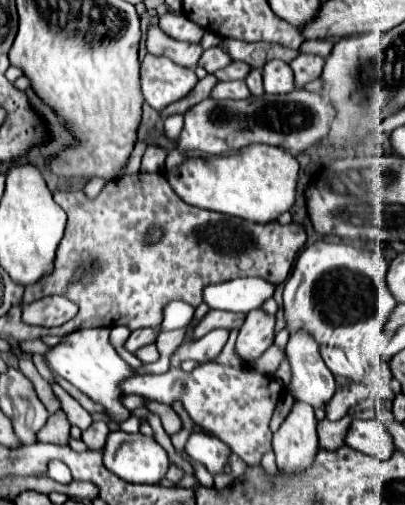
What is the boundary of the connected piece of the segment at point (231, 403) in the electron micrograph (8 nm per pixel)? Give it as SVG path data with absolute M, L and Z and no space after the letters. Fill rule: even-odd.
M203 363L191 373L185 373L181 367L171 367L163 375L133 375L133 379L123 379L123 395L129 393L167 405L177 399L183 401L187 413L201 429L219 437L247 465L259 465L263 453L271 449L269 419L283 387L273 377L265 377L249 369Z

